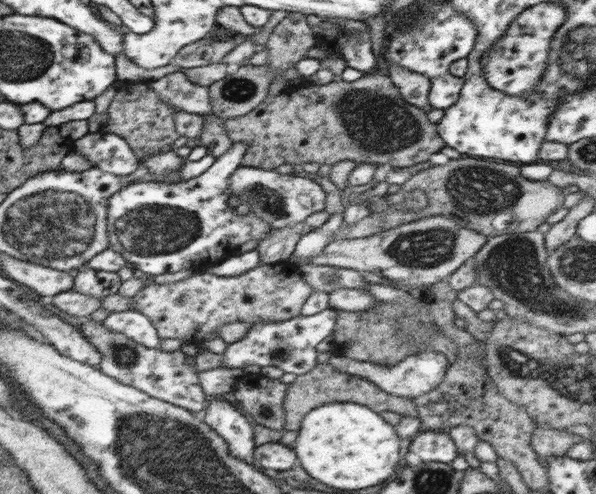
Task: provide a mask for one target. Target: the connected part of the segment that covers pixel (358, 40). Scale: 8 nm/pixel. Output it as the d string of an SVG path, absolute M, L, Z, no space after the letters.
M352 30L349 36L350 40L342 48L342 58L345 59L346 66L364 74L374 72L377 59L371 49L369 33Z

